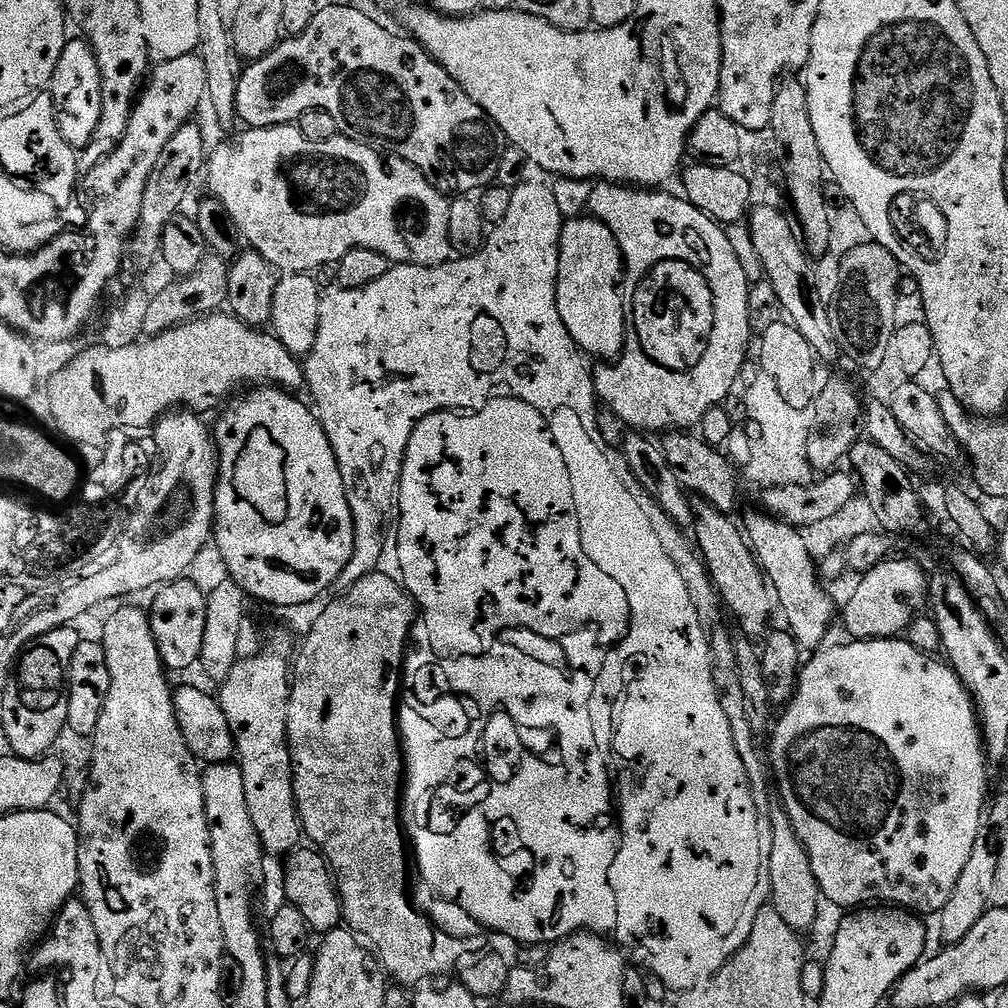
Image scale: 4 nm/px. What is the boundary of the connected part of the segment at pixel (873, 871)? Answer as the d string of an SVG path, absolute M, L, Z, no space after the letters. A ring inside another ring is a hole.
M906 638L855 640L848 644L825 647L812 661L805 663L796 681L796 693L788 701L784 712L775 717L768 740L768 760L772 763L772 776L776 779L778 799L784 803L786 814L794 826L794 834L802 842L820 887L821 897L843 910L855 910L873 902L887 902L892 906L907 908L915 914L939 914L969 861L970 850L978 838L982 817L986 812L988 794L988 768L990 761L984 750L982 725L972 702L972 695L964 688L951 664L935 660L919 652Z

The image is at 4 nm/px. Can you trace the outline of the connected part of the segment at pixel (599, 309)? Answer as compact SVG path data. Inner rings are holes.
M583 214L563 221L558 254L558 314L585 357L597 356L597 361L612 362L624 351L624 271L618 242L601 220Z

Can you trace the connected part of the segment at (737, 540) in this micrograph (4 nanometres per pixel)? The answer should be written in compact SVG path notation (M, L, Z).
M703 502L693 503L692 515L694 517L694 544L698 555L708 569L708 576L716 588L723 607L729 613L740 619L739 631L749 638L763 637L769 631L768 600L770 604L770 588L766 577L756 563L751 548L741 525L732 521L731 515L719 512L712 504Z

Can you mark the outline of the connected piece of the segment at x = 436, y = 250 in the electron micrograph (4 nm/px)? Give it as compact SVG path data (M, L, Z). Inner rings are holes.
M292 124L248 128L232 145L211 149L206 160L208 192L224 204L236 230L251 251L262 254L273 269L284 274L312 274L326 263L340 263L355 248L378 250L389 265L413 264L433 268L447 264L454 253L450 244L450 200L413 164L399 158L383 160L377 149L336 135L326 142L310 142Z

